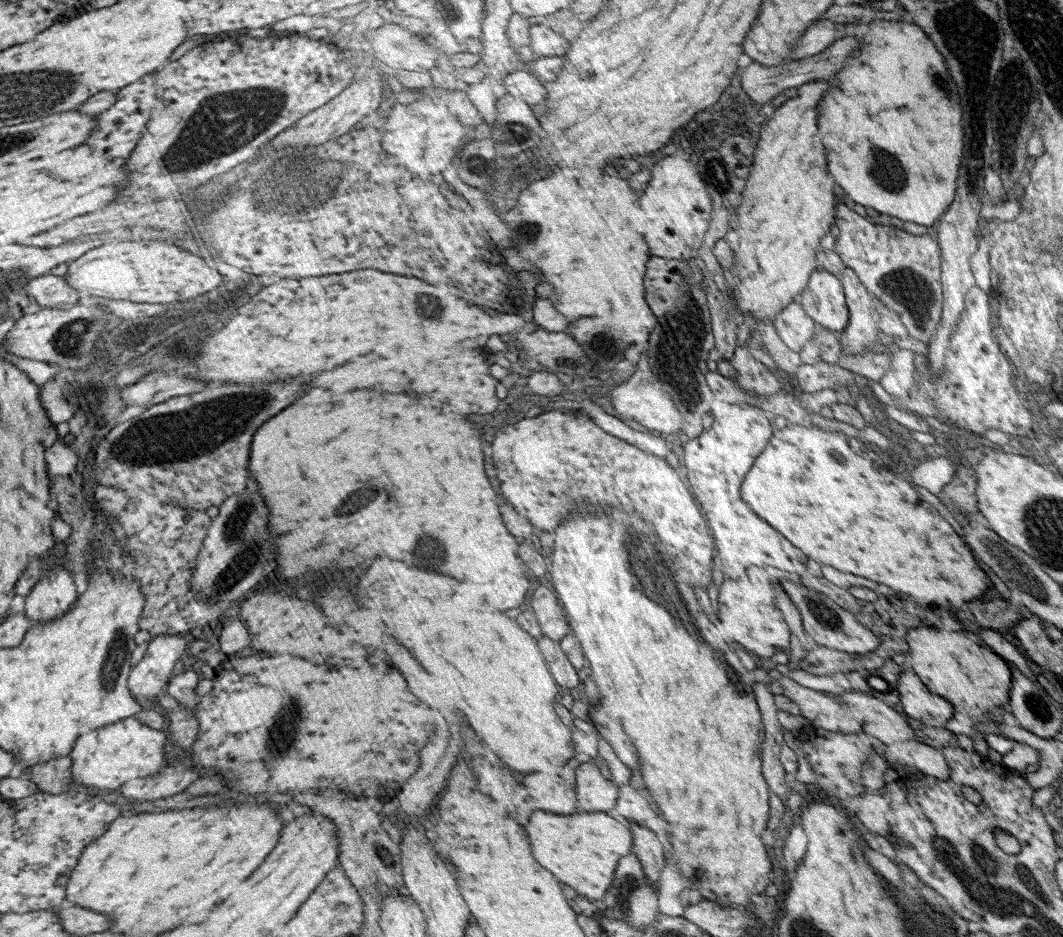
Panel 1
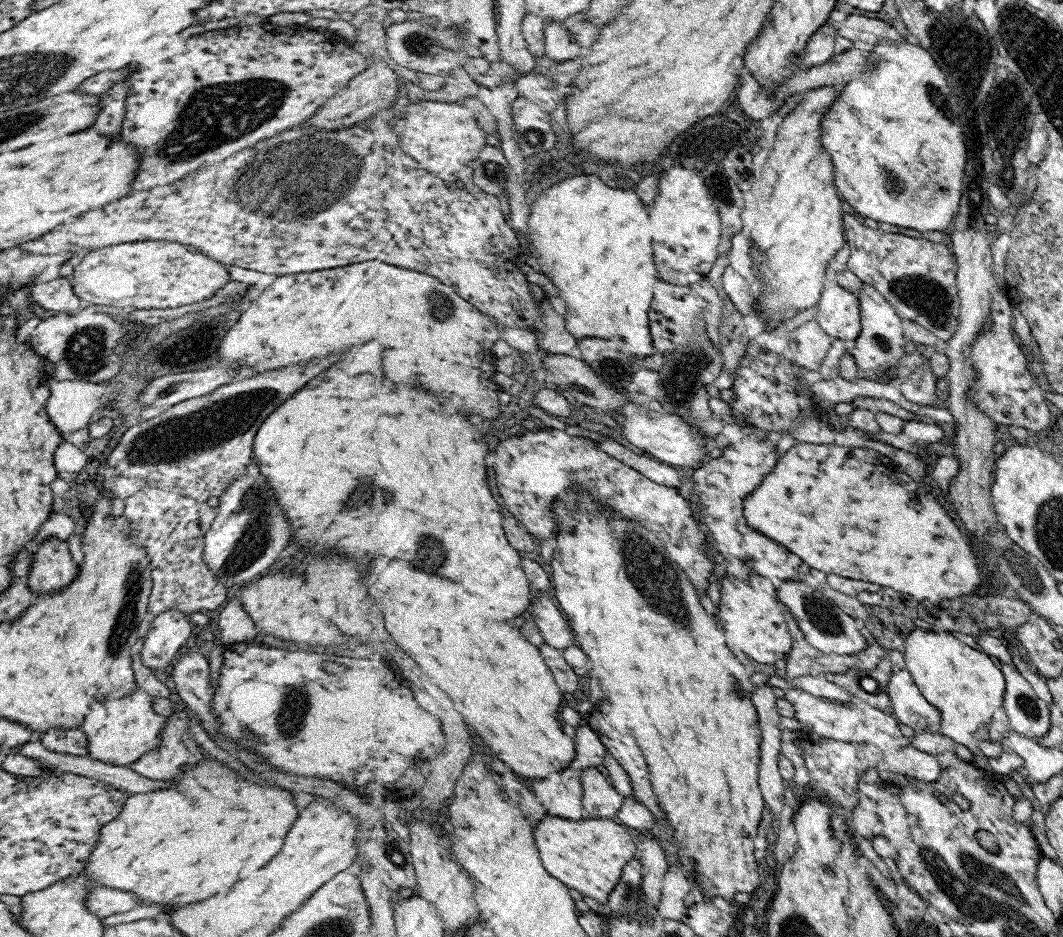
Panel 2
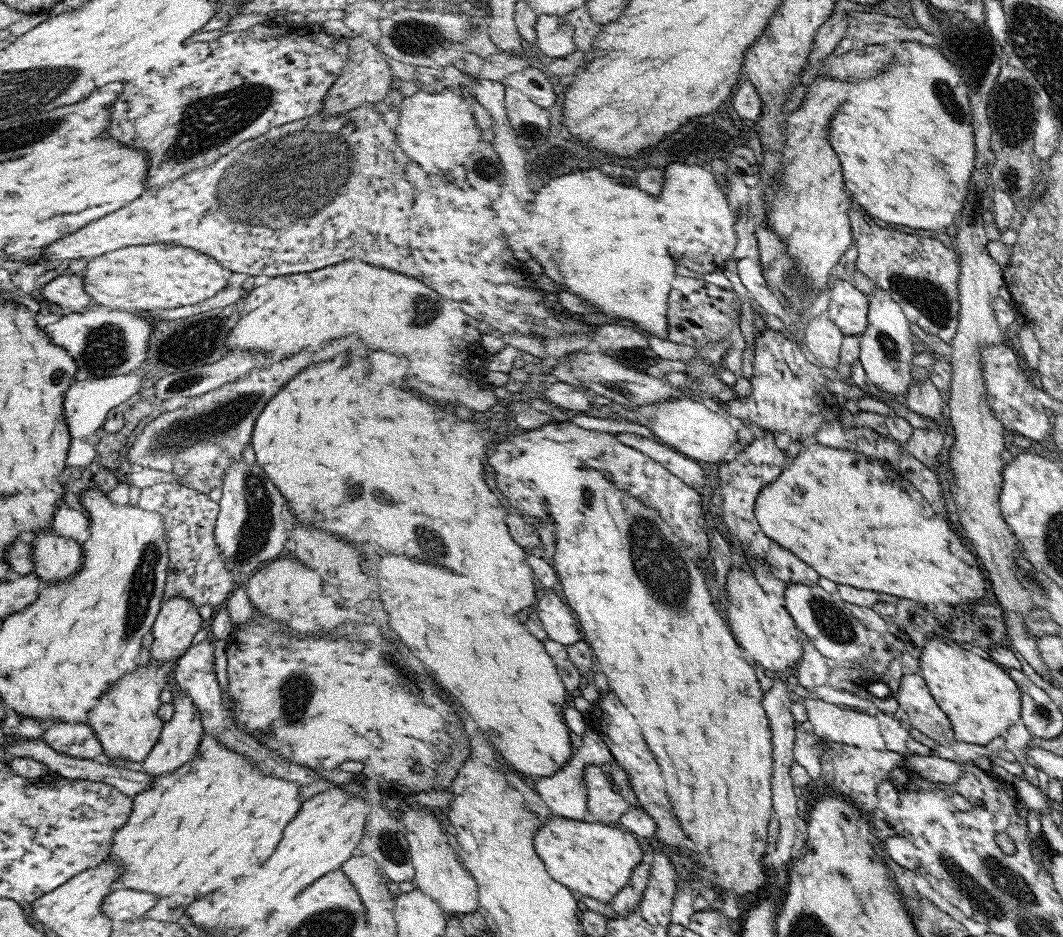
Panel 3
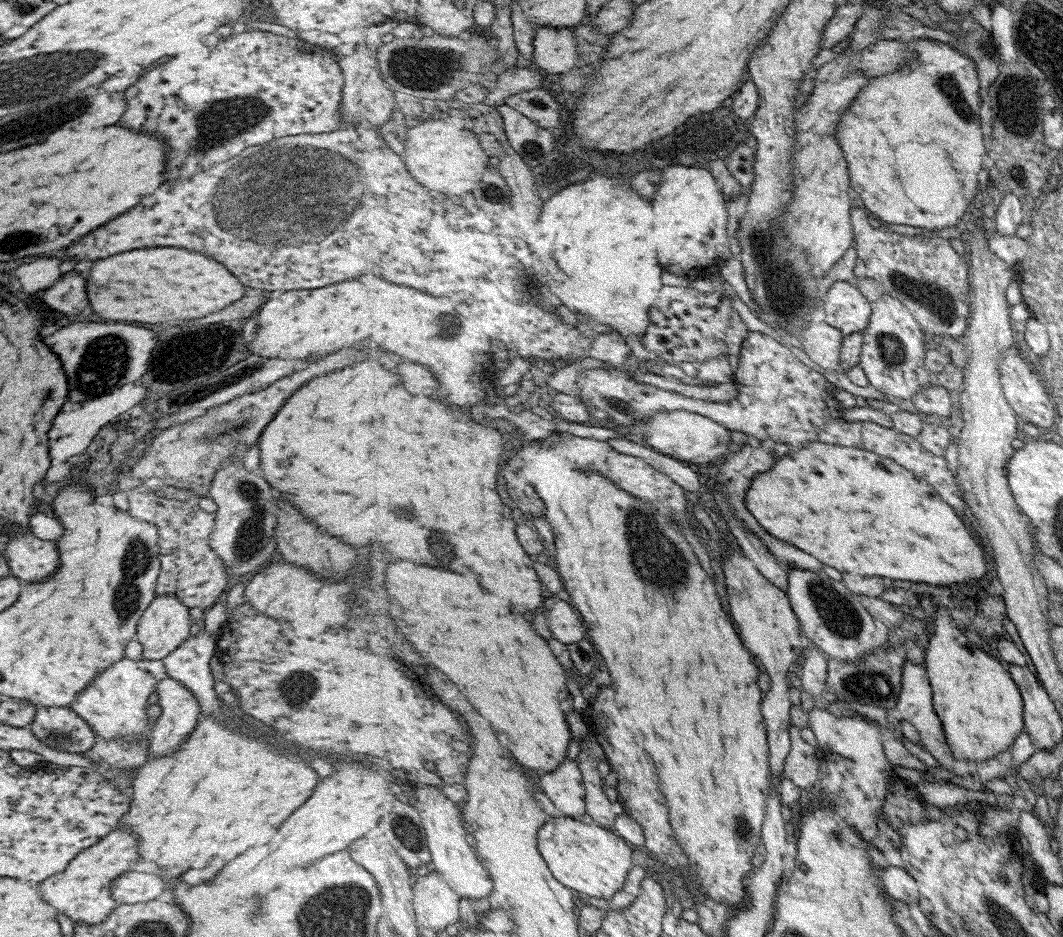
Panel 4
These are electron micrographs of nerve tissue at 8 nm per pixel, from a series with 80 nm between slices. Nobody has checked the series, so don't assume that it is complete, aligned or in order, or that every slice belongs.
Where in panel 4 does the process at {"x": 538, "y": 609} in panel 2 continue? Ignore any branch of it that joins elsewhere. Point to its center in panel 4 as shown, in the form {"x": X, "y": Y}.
{"x": 567, "y": 626}

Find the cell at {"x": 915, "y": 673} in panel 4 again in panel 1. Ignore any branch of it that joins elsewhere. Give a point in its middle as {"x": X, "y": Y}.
{"x": 921, "y": 703}

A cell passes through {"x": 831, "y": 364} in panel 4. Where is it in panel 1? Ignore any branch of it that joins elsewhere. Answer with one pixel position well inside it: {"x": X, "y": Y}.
{"x": 796, "y": 328}

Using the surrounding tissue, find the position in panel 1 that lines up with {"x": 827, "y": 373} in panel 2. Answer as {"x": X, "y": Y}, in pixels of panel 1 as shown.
{"x": 817, "y": 361}

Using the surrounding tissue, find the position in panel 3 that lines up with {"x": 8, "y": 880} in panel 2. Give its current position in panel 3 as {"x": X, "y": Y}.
{"x": 18, "y": 884}

